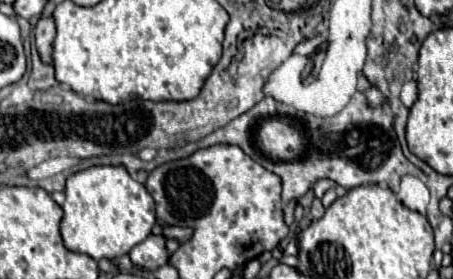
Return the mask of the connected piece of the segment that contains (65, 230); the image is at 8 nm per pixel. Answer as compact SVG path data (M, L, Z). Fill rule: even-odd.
M92 166L66 180L66 202L62 206L62 240L72 252L88 254L94 260L120 258L146 240L156 224L154 198L122 166Z

